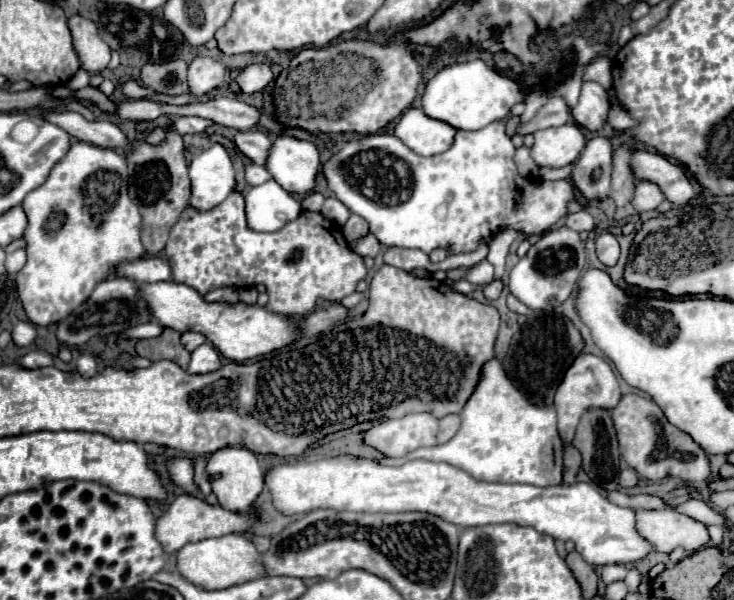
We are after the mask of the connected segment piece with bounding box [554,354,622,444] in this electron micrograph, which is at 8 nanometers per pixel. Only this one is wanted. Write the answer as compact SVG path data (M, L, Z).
M578 354L574 358L574 362L570 364L570 368L564 374L564 380L558 384L556 394L554 394L554 404L556 410L560 410L558 414L558 432L564 444L570 444L574 438L574 430L584 414L586 408L604 408L604 410L612 410L618 402L620 402L622 394L620 394L620 386L618 386L618 378L614 374L614 370L610 368L610 364L594 354Z

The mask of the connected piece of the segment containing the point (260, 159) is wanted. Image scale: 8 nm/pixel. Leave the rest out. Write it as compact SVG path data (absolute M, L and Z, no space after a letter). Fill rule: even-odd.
M238 132L234 142L236 142L236 148L254 164L258 166L266 164L272 148L272 140L264 132Z

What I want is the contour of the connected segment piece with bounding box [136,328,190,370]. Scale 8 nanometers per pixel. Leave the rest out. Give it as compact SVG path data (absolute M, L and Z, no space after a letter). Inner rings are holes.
M164 328L160 336L148 338L148 340L138 340L136 342L136 354L144 356L152 362L156 360L172 360L180 368L188 368L190 362L190 352L180 344L180 332L172 328Z

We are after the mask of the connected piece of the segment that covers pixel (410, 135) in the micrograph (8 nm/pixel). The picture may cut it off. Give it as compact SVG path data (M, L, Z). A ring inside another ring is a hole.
M408 108L396 122L394 136L400 138L410 150L422 156L432 156L452 146L456 130L440 120L428 118L420 108Z

